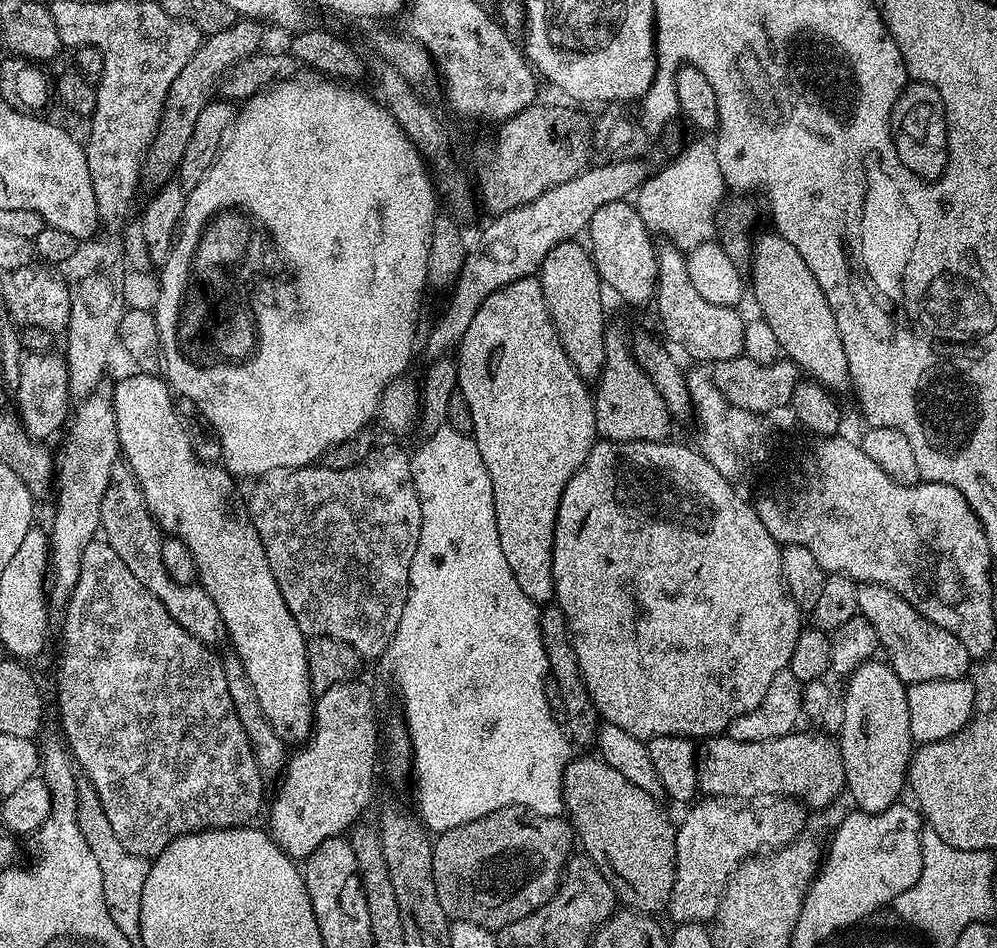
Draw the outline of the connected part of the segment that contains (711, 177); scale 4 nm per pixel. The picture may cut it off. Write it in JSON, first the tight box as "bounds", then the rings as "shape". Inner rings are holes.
{"bounds":[634,143,725,252],"shape":[[[711,143],[688,144],[669,164],[668,176],[649,175],[636,189],[634,203],[650,232],[666,235],[681,251],[689,252],[715,237],[725,194],[724,175],[718,170],[715,147]]]}

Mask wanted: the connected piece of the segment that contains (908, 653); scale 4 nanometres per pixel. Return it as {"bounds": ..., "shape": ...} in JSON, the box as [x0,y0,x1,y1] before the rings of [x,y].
{"bounds":[856,582,970,686],"shape":[[[860,582],[857,583],[856,589],[857,613],[864,616],[873,626],[887,663],[892,665],[894,674],[898,674],[903,684],[907,686],[918,682],[959,680],[969,675],[970,657],[966,646],[962,646],[960,640],[950,634],[950,630],[942,630],[942,626],[930,622],[917,608],[910,606],[910,602],[906,602],[885,584]]]}

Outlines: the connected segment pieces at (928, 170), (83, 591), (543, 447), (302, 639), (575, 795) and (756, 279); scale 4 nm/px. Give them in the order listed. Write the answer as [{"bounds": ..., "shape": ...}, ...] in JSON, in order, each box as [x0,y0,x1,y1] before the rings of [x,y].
[{"bounds":[892,82,948,182],"shape":[[[919,82],[905,84],[892,107],[892,141],[898,150],[898,158],[915,176],[929,182],[938,180],[943,176],[948,165],[948,127],[946,126],[946,114],[942,106],[942,98],[938,98],[938,90],[934,90],[934,86]]]},{"bounds":[56,538,266,858],"shape":[[[103,538],[92,540],[86,546],[86,550],[82,550],[78,582],[74,586],[67,604],[62,609],[62,615],[64,615],[64,629],[60,632],[60,673],[56,676],[56,704],[60,707],[60,724],[64,727],[62,736],[72,758],[78,765],[79,771],[88,778],[94,790],[97,791],[97,797],[101,800],[102,809],[106,812],[106,817],[110,820],[110,825],[113,826],[113,830],[118,836],[118,842],[122,844],[126,851],[132,856],[155,858],[160,855],[162,850],[166,850],[166,846],[170,846],[170,842],[174,842],[180,836],[185,836],[191,832],[203,832],[205,828],[238,828],[251,825],[255,821],[252,819],[259,812],[261,815],[262,809],[265,807],[264,784],[266,784],[266,780],[265,777],[260,775],[258,762],[254,762],[254,750],[246,738],[246,730],[242,730],[242,722],[238,722],[238,714],[234,714],[234,702],[230,702],[230,690],[226,690],[226,674],[224,673],[221,657],[219,655],[216,657],[212,653],[215,651],[209,645],[198,642],[198,638],[194,638],[189,632],[182,630],[182,626],[178,626],[178,622],[174,622],[174,618],[170,618],[170,614],[162,606],[162,602],[158,602],[158,598],[154,598],[154,594],[150,594],[150,590],[146,590],[146,586],[142,586],[142,582],[138,582],[138,578],[134,578],[134,574],[130,574],[126,562],[122,562],[122,558],[118,558],[118,554],[114,554],[114,550],[108,545],[108,541]]]},{"bounds":[454,278,598,605],"shape":[[[536,278],[508,284],[502,290],[490,294],[490,298],[486,298],[486,302],[482,302],[478,314],[474,314],[470,326],[466,326],[466,334],[455,349],[454,361],[457,370],[458,391],[466,398],[466,406],[470,406],[470,418],[472,419],[470,435],[478,446],[478,454],[482,454],[482,462],[486,466],[486,470],[490,474],[490,482],[494,486],[494,518],[498,526],[498,542],[502,542],[502,554],[506,554],[506,562],[510,562],[510,570],[514,574],[518,586],[522,586],[522,594],[526,594],[526,598],[530,598],[533,604],[543,605],[553,599],[556,591],[552,577],[552,543],[554,542],[554,526],[556,525],[562,490],[566,486],[566,482],[570,482],[570,478],[578,470],[578,466],[582,466],[582,462],[586,462],[593,444],[598,440],[593,393],[590,391],[589,385],[576,373],[574,366],[570,366],[570,358],[566,358],[566,350],[562,350],[562,342],[558,338],[556,327],[552,324],[548,307],[544,301],[542,286],[539,279]]]},{"bounds":[111,374,314,745],"shape":[[[156,374],[140,375],[144,376],[128,376],[125,380],[118,381],[116,388],[111,389],[112,410],[123,463],[136,475],[146,506],[160,525],[161,533],[177,536],[190,550],[198,583],[218,608],[227,639],[230,644],[232,640],[236,647],[233,648],[234,654],[242,666],[246,666],[250,682],[254,682],[254,694],[258,694],[258,702],[262,702],[262,710],[270,726],[274,726],[274,734],[278,734],[285,745],[303,745],[312,735],[314,715],[314,693],[308,673],[306,637],[298,622],[294,622],[294,614],[290,614],[286,598],[282,598],[282,590],[278,590],[278,582],[274,582],[262,538],[258,538],[258,530],[254,530],[245,497],[236,493],[237,481],[227,468],[203,464],[192,453],[192,444],[176,417],[176,408],[172,405],[174,396],[167,383]]]},{"bounds":[562,756,676,914],"shape":[[[580,756],[569,759],[564,766],[564,777],[562,778],[562,792],[564,793],[564,812],[566,819],[572,826],[575,839],[582,847],[583,855],[590,857],[594,862],[594,866],[598,866],[598,870],[602,870],[602,874],[610,882],[610,886],[616,892],[617,901],[621,905],[635,908],[638,912],[646,912],[656,914],[656,911],[667,909],[668,899],[672,893],[674,886],[674,874],[676,873],[676,828],[674,824],[668,821],[666,813],[660,809],[660,800],[655,796],[651,796],[646,790],[642,790],[642,786],[634,786],[634,782],[630,782],[630,778],[626,778],[622,774],[618,774],[618,770],[614,770],[614,766],[610,766],[606,761],[592,756]]]},{"bounds":[750,230,849,390],"shape":[[[767,230],[755,237],[752,245],[750,269],[750,296],[760,307],[759,319],[774,329],[781,353],[791,360],[805,377],[811,378],[829,390],[849,387],[846,350],[842,346],[842,334],[838,334],[838,322],[834,322],[834,310],[818,286],[818,278],[810,274],[810,266],[802,254],[779,236],[775,230]]]}]

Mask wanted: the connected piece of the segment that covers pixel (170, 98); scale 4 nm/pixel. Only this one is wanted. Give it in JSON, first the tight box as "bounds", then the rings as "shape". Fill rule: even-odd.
{"bounds":[140,18,264,190],"shape":[[[247,18],[237,19],[226,30],[222,30],[213,36],[204,36],[200,41],[198,50],[190,58],[190,62],[186,62],[186,66],[182,66],[178,78],[174,78],[174,82],[170,85],[170,94],[166,94],[166,102],[164,109],[160,115],[160,121],[156,127],[154,138],[148,147],[148,153],[144,155],[144,160],[140,164],[140,183],[147,186],[149,184],[152,190],[159,190],[169,183],[168,178],[177,173],[178,165],[182,154],[186,154],[186,146],[190,142],[190,134],[194,134],[194,122],[198,122],[198,114],[202,114],[202,110],[206,110],[209,100],[217,95],[218,85],[224,78],[224,73],[230,71],[235,64],[248,57],[257,55],[261,51],[260,39],[263,38],[264,32],[259,23]]]}

